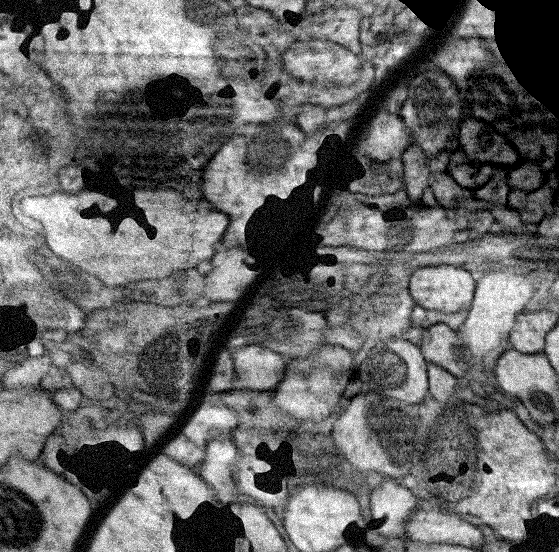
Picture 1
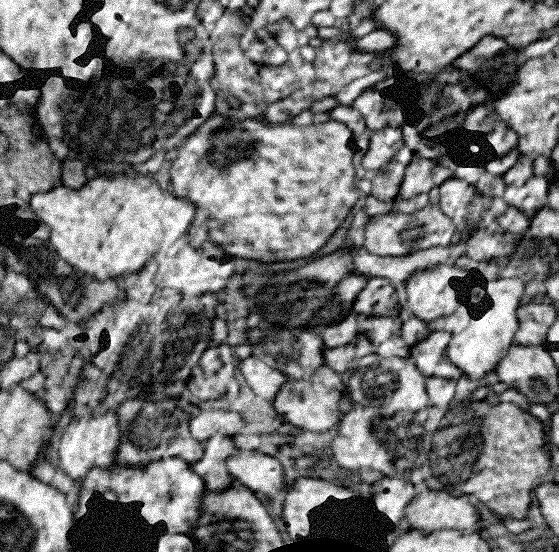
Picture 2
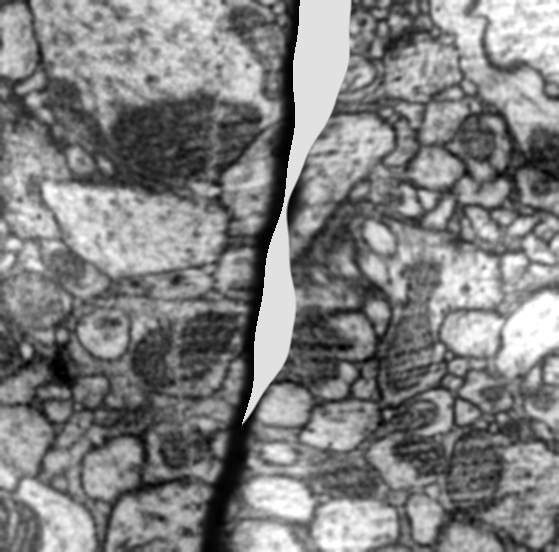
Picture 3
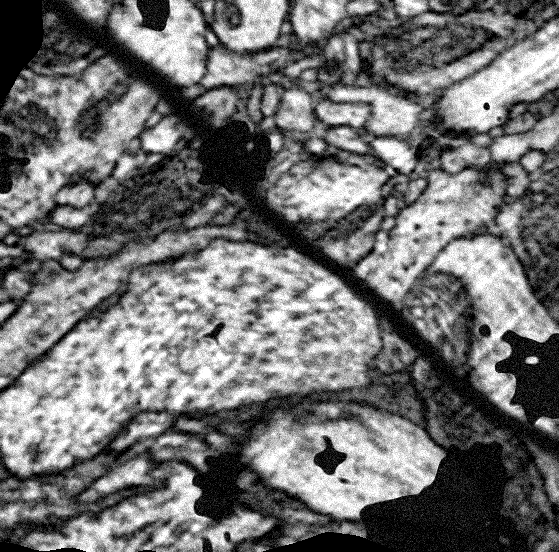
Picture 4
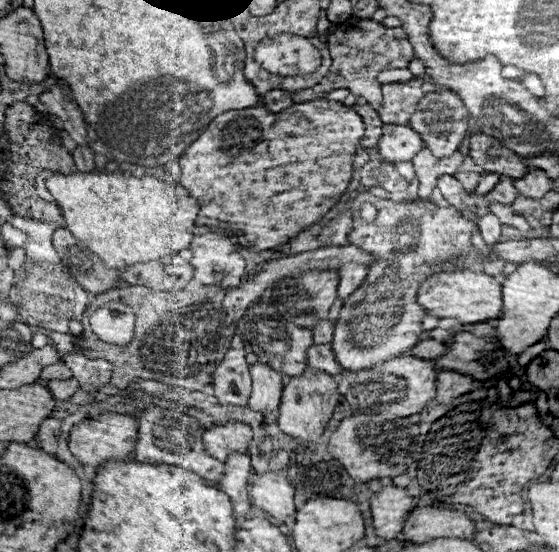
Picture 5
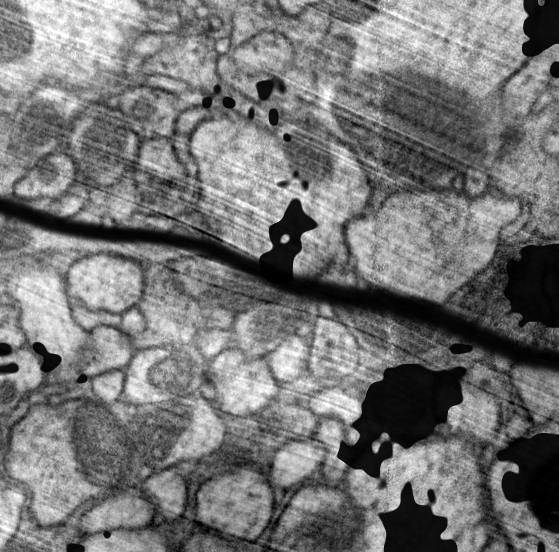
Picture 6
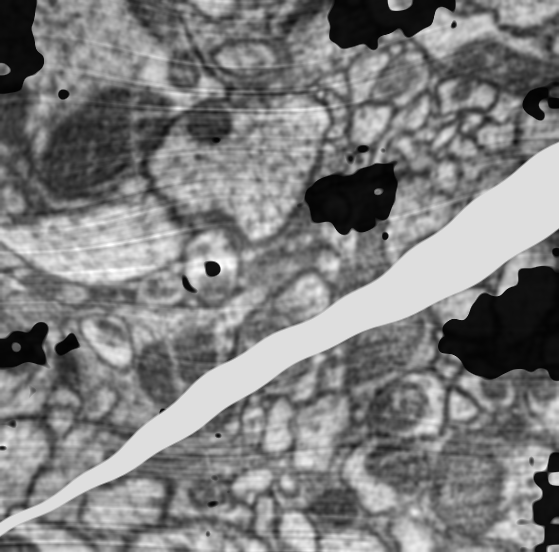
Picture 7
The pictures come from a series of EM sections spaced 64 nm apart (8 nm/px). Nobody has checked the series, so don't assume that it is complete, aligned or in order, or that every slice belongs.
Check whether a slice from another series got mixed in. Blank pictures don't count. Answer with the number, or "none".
4

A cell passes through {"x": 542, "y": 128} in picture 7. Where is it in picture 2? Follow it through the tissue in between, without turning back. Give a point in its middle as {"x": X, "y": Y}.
{"x": 558, "y": 226}

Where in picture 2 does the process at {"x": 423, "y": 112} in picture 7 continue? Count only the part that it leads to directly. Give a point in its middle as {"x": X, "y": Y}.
{"x": 420, "y": 177}

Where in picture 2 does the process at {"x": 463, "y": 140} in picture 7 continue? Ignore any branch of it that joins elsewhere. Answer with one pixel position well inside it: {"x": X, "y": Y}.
{"x": 512, "y": 222}

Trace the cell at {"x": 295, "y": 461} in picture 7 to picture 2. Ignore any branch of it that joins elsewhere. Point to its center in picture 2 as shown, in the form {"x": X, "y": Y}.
{"x": 309, "y": 406}

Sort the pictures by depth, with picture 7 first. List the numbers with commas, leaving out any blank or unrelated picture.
7, 3, 5, 1, 6, 2

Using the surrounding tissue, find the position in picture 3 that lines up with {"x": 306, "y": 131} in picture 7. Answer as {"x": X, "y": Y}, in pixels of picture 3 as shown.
{"x": 361, "y": 149}

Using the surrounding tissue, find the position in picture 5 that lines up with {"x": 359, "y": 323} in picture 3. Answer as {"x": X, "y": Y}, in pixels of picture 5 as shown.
{"x": 319, "y": 281}

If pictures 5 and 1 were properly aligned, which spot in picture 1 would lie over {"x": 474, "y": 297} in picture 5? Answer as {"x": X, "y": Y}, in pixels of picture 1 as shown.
{"x": 451, "y": 291}

